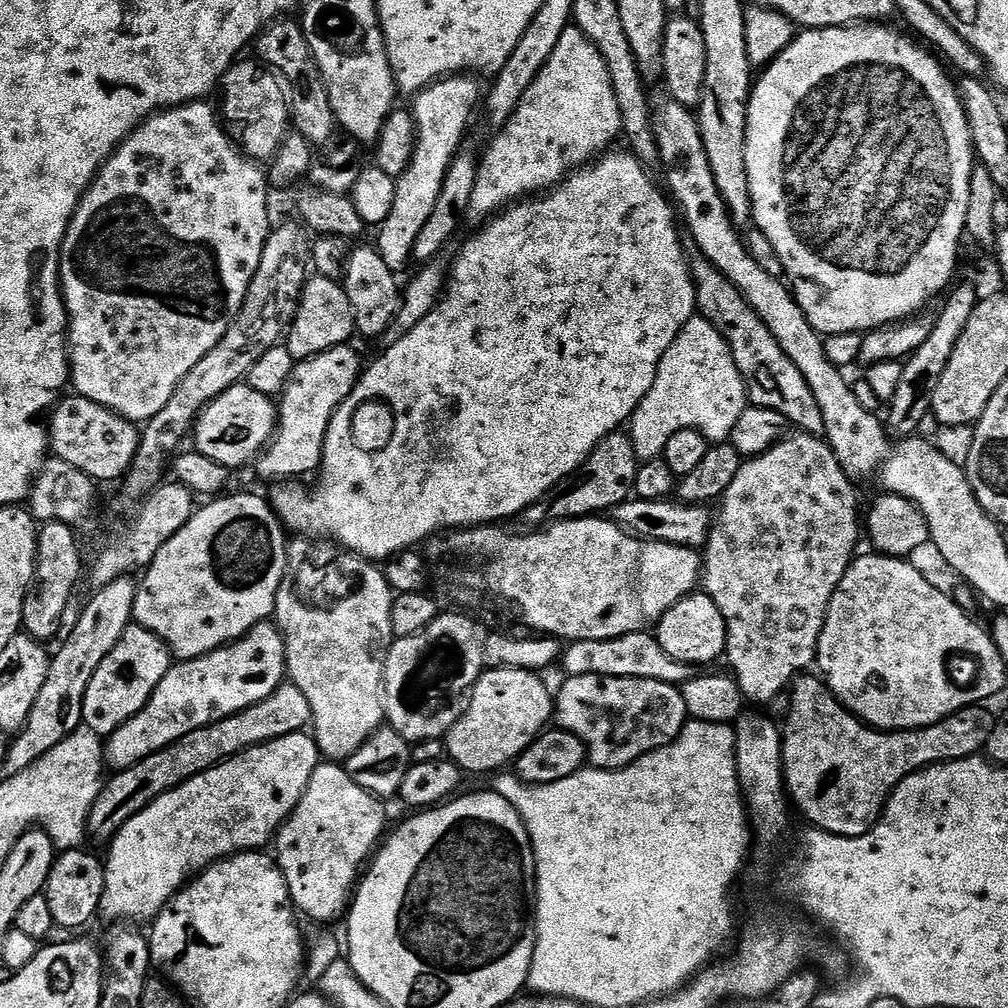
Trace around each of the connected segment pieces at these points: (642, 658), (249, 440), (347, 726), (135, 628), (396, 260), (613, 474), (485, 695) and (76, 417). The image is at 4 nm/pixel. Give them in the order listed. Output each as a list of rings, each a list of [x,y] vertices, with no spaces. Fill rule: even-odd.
[[[649,631],[620,635],[616,639],[573,641],[563,651],[560,664],[568,676],[602,674],[604,677],[650,678],[676,687],[706,674],[703,665],[680,663],[670,658],[661,649],[659,640]]]
[[[241,382],[218,394],[200,411],[194,425],[195,451],[218,462],[223,468],[235,470],[243,464],[251,465],[268,447],[276,435],[278,404],[273,397],[259,393],[247,382]]]
[[[296,538],[288,546],[288,569],[284,571],[284,580],[276,595],[276,610],[274,623],[284,636],[284,663],[286,676],[291,684],[298,686],[302,694],[306,694],[306,702],[310,702],[312,711],[311,735],[315,736],[320,748],[321,757],[328,762],[347,762],[359,748],[385,723],[384,714],[384,663],[388,657],[388,649],[393,642],[390,614],[394,593],[385,578],[383,571],[375,563],[369,562],[362,556],[341,548],[331,542],[321,542],[316,538]]]
[[[135,622],[129,624],[118,646],[102,658],[102,666],[94,670],[94,678],[90,678],[90,686],[86,686],[83,727],[94,730],[101,738],[111,736],[118,726],[134,718],[134,714],[148,705],[154,690],[173,663],[172,653],[154,633]]]
[[[453,74],[438,80],[433,80],[427,88],[416,93],[414,103],[410,108],[412,117],[416,119],[416,149],[410,166],[398,177],[396,182],[396,193],[394,194],[394,210],[390,210],[390,218],[386,218],[384,224],[379,225],[380,237],[374,240],[375,247],[379,248],[382,258],[386,258],[386,266],[394,273],[403,273],[402,270],[407,264],[413,263],[412,251],[418,242],[418,234],[422,226],[426,226],[426,218],[434,210],[434,202],[438,202],[438,194],[442,190],[442,182],[448,173],[450,162],[456,153],[461,151],[464,140],[464,131],[468,128],[468,119],[476,108],[476,103],[481,103],[480,84],[475,80],[477,77],[472,74]]]
[[[627,431],[611,432],[594,451],[588,455],[586,462],[577,472],[558,481],[543,498],[536,501],[531,509],[533,525],[547,526],[559,524],[561,520],[578,520],[582,516],[608,514],[614,506],[623,504],[633,495],[636,486],[638,461],[632,445],[632,437]]]
[[[490,668],[481,672],[466,707],[446,737],[447,759],[465,773],[495,773],[500,770],[495,768],[511,765],[553,719],[554,696],[551,691],[548,693],[547,686],[540,679],[537,673],[526,670]]]
[[[68,395],[51,409],[52,421],[46,424],[51,455],[62,462],[70,462],[70,466],[82,470],[82,474],[97,482],[119,481],[127,476],[134,454],[138,454],[141,429],[106,406],[90,402],[90,398]]]

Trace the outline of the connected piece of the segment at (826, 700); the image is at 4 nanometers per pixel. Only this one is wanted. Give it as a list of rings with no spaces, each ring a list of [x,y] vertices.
[[[801,674],[792,681],[790,685],[790,695],[792,697],[792,709],[788,715],[788,719],[782,724],[782,739],[784,742],[784,782],[786,791],[790,797],[791,803],[809,820],[813,829],[821,832],[829,832],[832,836],[861,836],[866,834],[880,821],[880,815],[884,813],[884,805],[888,803],[888,797],[892,795],[892,791],[902,783],[910,774],[920,771],[921,768],[928,768],[931,764],[949,764],[952,760],[965,760],[971,756],[983,753],[988,746],[988,739],[994,730],[997,717],[991,716],[987,712],[987,707],[973,706],[971,708],[963,708],[958,710],[951,716],[947,716],[942,722],[931,724],[925,728],[910,728],[907,730],[881,730],[878,728],[870,728],[862,720],[857,720],[839,700],[833,696],[827,684],[819,675]]]

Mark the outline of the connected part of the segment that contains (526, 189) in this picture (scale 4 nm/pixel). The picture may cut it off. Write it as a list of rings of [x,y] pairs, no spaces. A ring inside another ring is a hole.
[[[569,26],[558,38],[558,46],[554,46],[554,54],[542,66],[538,78],[526,90],[520,99],[518,110],[495,133],[492,145],[485,156],[478,160],[478,178],[474,182],[474,194],[470,194],[470,206],[467,219],[487,221],[501,210],[537,194],[547,193],[556,185],[568,179],[577,168],[583,168],[595,161],[601,154],[609,151],[612,144],[622,136],[622,114],[618,114],[618,98],[614,94],[614,86],[610,86],[610,70],[606,70],[606,62],[602,54],[575,26]]]

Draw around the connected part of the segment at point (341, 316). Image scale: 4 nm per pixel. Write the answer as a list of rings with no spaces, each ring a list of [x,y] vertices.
[[[313,275],[304,286],[304,293],[300,299],[300,305],[296,311],[296,317],[292,320],[290,327],[286,332],[286,345],[289,354],[296,362],[322,354],[334,346],[342,346],[349,343],[357,335],[356,323],[354,322],[354,310],[350,306],[350,298],[346,298],[346,290],[343,283],[330,278],[322,278]]]

